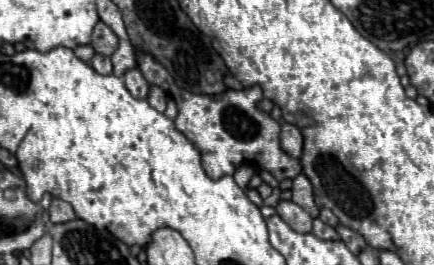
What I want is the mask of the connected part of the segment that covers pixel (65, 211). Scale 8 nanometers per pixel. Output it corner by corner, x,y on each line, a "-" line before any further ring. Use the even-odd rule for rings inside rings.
53,198
51,206
49,206
49,216
51,216
51,222
55,224
61,224
61,222
69,222
69,220
75,220
75,210
71,204
59,200
59,198

